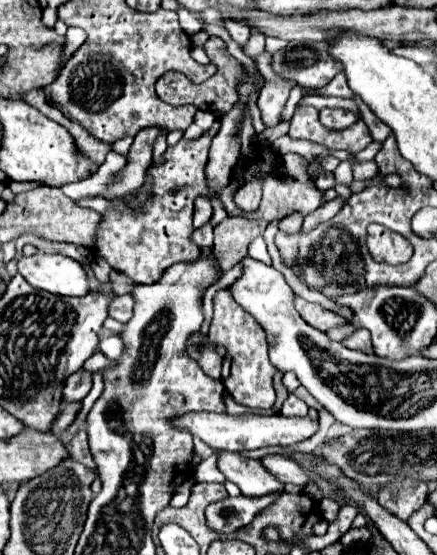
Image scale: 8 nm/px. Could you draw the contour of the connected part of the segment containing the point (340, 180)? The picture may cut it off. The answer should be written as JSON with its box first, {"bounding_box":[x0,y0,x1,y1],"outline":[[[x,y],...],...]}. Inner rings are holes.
{"bounding_box":[333,160,353,185],"outline":[[[346,160],[340,162],[333,173],[335,176],[336,185],[350,184],[353,181],[351,161]]]}

